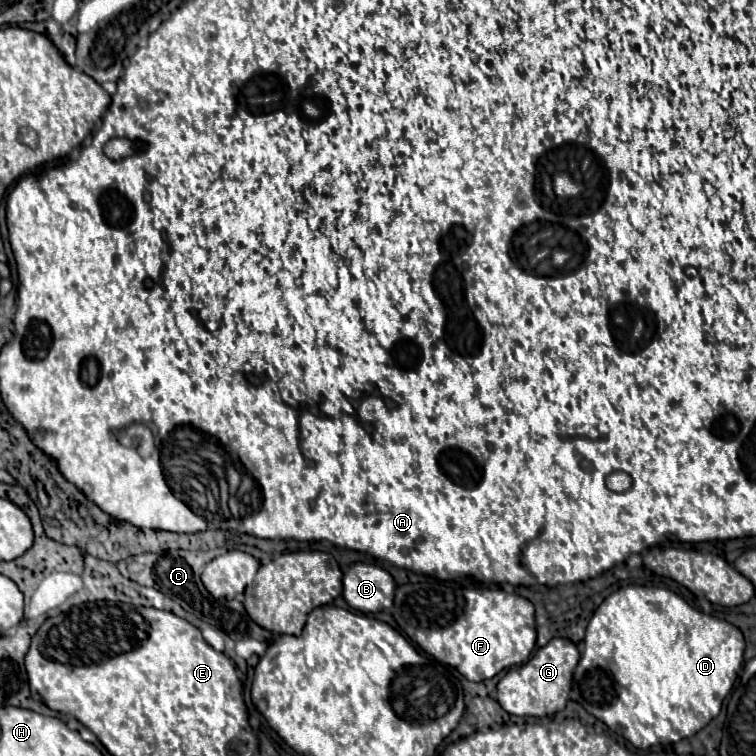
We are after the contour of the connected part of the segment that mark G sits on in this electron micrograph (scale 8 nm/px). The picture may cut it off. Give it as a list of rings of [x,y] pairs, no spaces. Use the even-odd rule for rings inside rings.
[[[552,638],[528,662],[510,668],[500,678],[498,682],[500,706],[516,716],[538,716],[538,718],[564,710],[572,688],[572,674],[578,660],[580,660],[580,652],[572,640]]]

